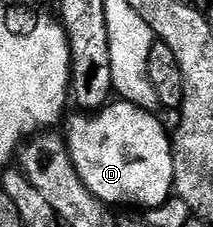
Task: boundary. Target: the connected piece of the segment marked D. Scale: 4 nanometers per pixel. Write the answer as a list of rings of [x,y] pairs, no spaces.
[[[113,101],[103,110],[95,111],[91,116],[84,112],[73,113],[73,118],[67,119],[66,141],[72,157],[74,168],[86,184],[86,188],[98,200],[102,200],[109,208],[116,206],[144,206],[151,208],[162,205],[174,194],[174,142],[164,131],[157,115],[150,110],[135,106],[132,102]]]

